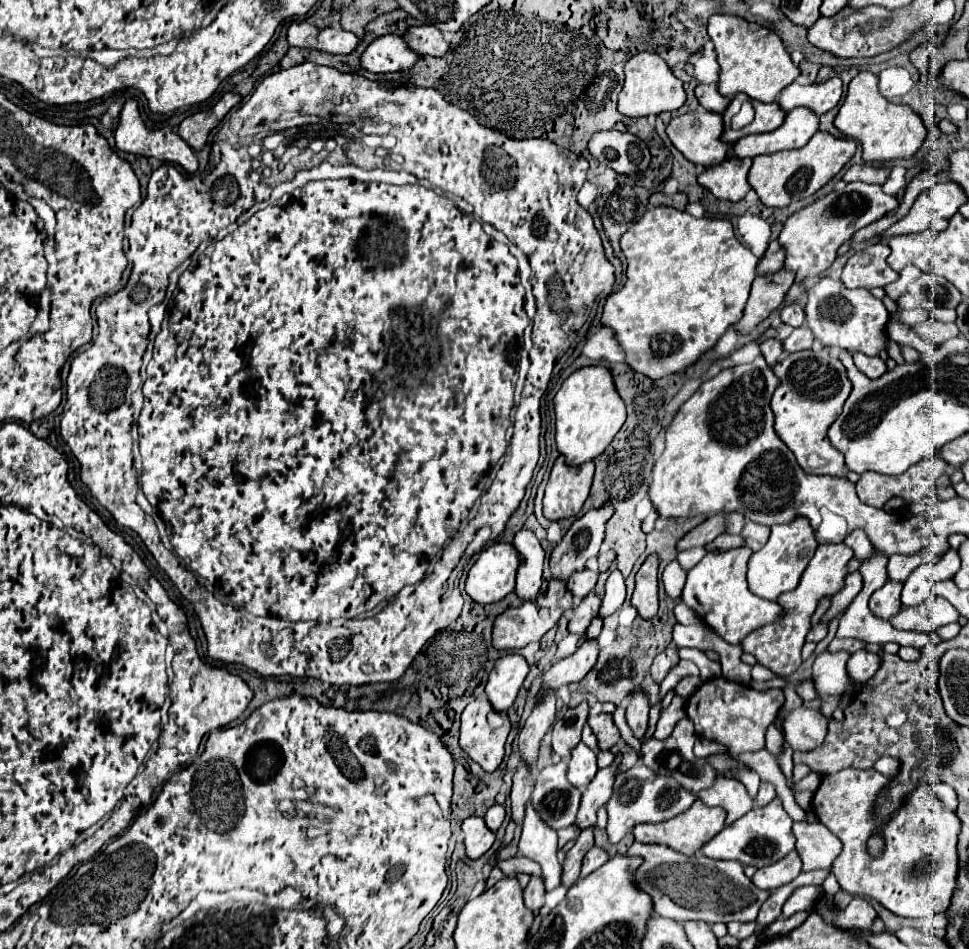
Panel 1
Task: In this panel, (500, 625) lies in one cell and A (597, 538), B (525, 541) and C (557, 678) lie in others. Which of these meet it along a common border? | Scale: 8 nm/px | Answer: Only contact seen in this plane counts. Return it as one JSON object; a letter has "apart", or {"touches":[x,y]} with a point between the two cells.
{"A":{"touches":[558,578]},"B":{"touches":[531,599]},"C":"apart"}

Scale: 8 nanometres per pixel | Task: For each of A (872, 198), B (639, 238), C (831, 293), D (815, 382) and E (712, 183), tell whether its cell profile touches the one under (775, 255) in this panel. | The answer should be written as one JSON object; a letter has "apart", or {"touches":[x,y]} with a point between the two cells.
{"A":{"touches":[784,250]},"B":{"touches":[757,265]},"C":"apart","D":"apart","E":"apart"}

